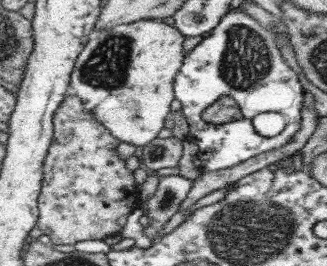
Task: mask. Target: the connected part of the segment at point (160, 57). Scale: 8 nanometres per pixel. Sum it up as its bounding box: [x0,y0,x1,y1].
[70,19,186,149]

